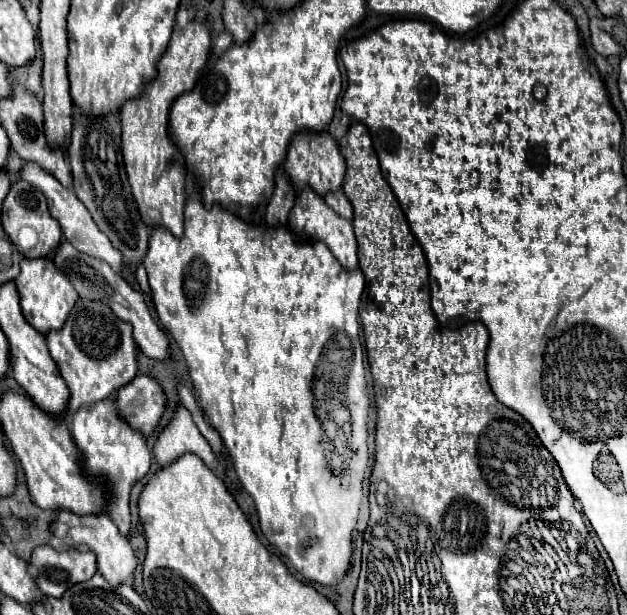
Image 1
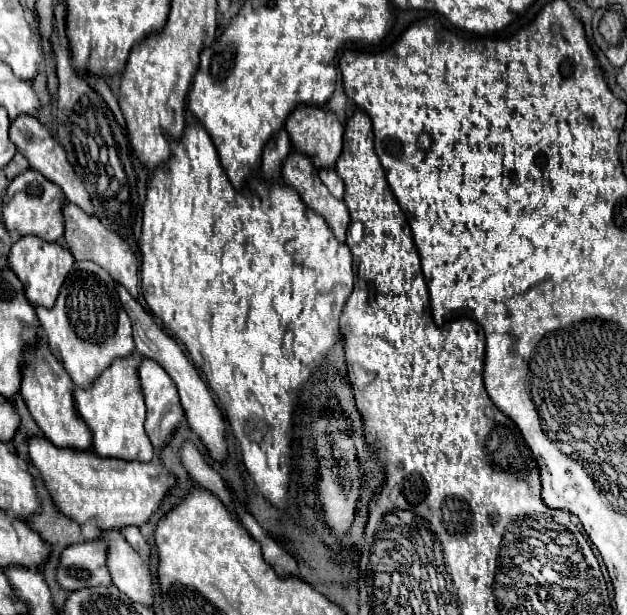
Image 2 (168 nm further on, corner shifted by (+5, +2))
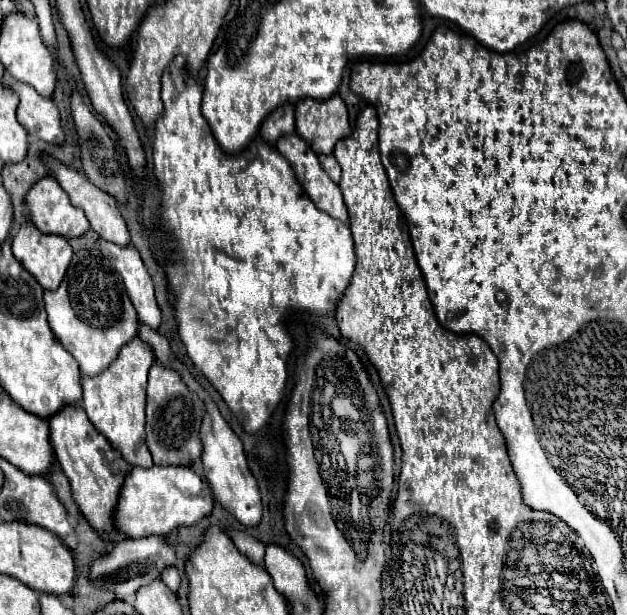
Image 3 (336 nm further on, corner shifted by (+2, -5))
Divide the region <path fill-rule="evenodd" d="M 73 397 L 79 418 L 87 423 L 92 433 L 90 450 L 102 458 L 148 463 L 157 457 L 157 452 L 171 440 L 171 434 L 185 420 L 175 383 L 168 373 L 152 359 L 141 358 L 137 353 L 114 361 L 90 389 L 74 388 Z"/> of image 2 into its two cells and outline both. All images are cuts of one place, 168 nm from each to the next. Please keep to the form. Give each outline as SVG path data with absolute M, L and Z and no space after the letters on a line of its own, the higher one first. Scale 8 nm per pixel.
M137 353L117 359L90 389L74 388L76 411L92 433L90 450L102 458L148 463L157 457L145 431L145 402L137 373L140 362Z
M141 358L137 373L145 402L145 431L156 452L158 452L171 440L171 434L185 420L185 412L180 403L175 383L158 363L152 359Z

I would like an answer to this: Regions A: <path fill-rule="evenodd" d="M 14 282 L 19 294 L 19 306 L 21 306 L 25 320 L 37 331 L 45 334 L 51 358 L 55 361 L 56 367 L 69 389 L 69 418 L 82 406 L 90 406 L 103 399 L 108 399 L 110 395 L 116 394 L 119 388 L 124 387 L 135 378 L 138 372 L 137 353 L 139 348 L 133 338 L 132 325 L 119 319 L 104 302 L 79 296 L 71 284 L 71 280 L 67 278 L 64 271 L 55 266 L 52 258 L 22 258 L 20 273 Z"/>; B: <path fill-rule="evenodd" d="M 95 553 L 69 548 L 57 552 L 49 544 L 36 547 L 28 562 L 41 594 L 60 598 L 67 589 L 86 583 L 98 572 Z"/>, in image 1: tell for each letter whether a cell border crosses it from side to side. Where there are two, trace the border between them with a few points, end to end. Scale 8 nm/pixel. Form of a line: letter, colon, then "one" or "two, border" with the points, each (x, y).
A: two, border (79, 296), (61, 326), (51, 329), (45, 334)
B: one

